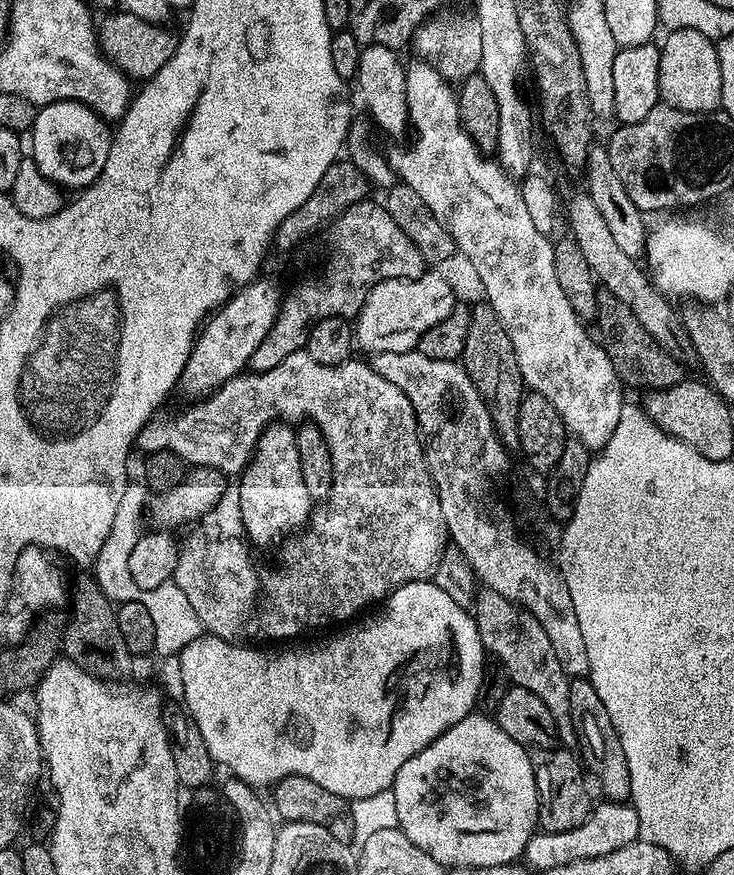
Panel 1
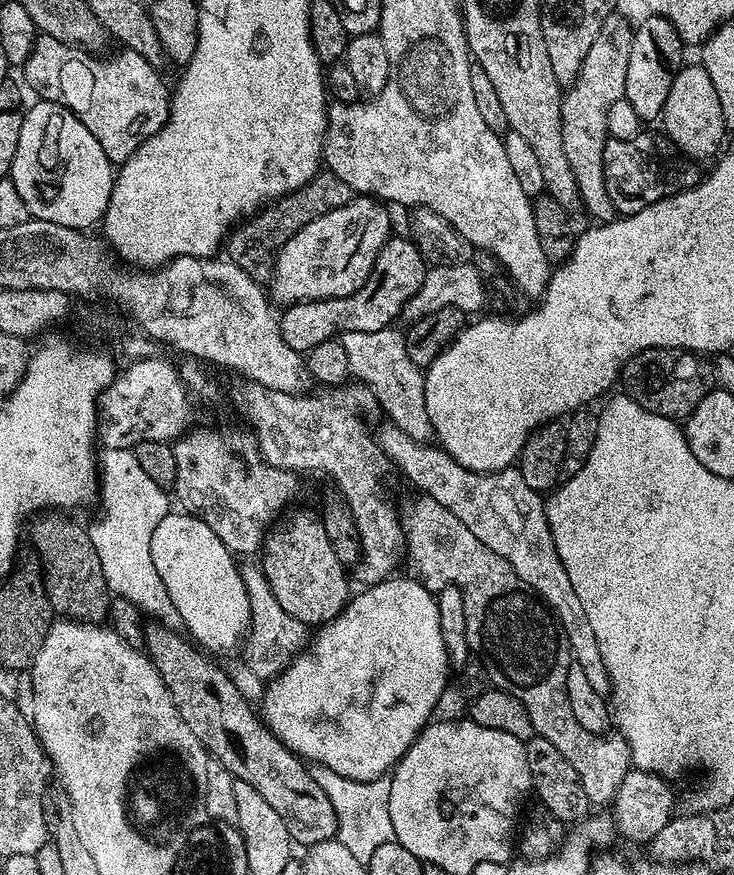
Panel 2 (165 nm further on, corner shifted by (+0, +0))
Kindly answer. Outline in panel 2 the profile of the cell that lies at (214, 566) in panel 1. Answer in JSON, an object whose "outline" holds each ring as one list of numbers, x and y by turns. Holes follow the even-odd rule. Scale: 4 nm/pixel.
{"outline":[[252,564,243,565,240,568,240,576,244,579,244,586,248,591,250,614,252,615,250,631,242,644,244,660,254,675,271,678,301,651,302,645,305,643,303,636,305,629,297,620,290,618,286,614,286,610,282,610,282,606,278,606,278,598,274,598,263,571,257,565,256,568]]}

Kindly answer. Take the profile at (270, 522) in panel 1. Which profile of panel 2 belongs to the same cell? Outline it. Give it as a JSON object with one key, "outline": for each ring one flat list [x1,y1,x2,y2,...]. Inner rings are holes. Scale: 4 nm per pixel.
{"outline":[[296,512,282,524,277,523,264,537,262,545,262,571,274,598,278,598,278,606,286,610,290,618,294,618,301,626,323,626,344,609,350,599,348,580,344,577,345,565,338,562,334,554,334,546,330,546,330,538,326,538,326,530,320,525,319,519,308,512]]}

